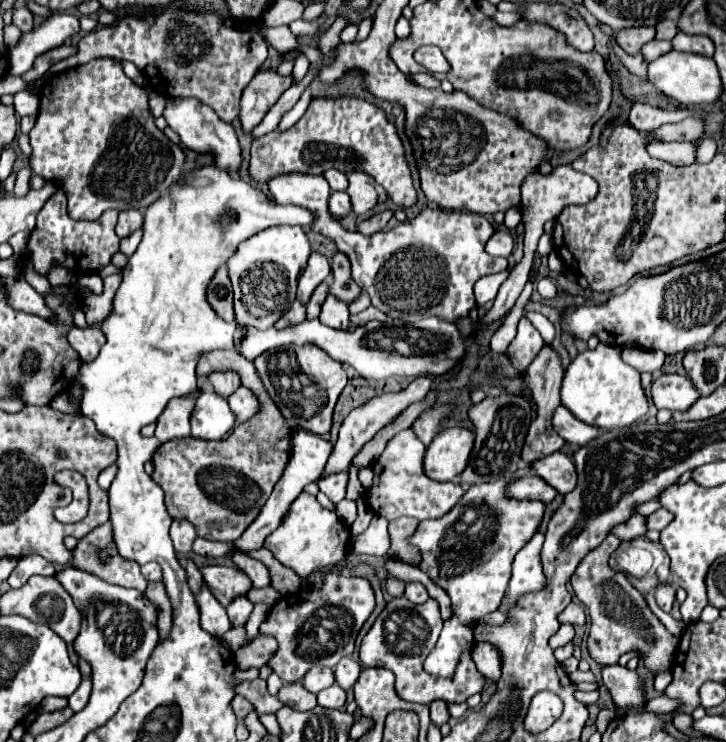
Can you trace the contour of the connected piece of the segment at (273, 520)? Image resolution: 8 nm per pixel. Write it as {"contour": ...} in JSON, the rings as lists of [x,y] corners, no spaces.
{"contour":[[[294,428],[290,462],[288,462],[288,466],[286,466],[286,470],[284,470],[280,482],[276,484],[272,496],[270,496],[268,502],[264,504],[260,516],[244,530],[244,536],[240,536],[240,540],[234,540],[234,542],[232,542],[234,550],[252,552],[252,550],[262,548],[264,538],[280,524],[280,520],[284,520],[284,514],[288,512],[290,504],[300,496],[300,492],[304,490],[304,486],[310,484],[310,482],[314,482],[314,480],[318,480],[318,476],[320,476],[320,472],[322,472],[322,468],[324,468],[328,456],[332,454],[332,448],[334,448],[334,444],[332,444],[330,440],[324,440],[324,436],[316,436],[316,434],[312,434],[312,432],[304,432],[304,430],[300,430],[300,428]]]}

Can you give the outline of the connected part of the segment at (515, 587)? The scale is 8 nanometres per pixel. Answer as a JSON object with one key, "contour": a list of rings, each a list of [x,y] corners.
{"contour":[[[536,532],[532,536],[532,540],[516,554],[514,558],[514,570],[512,570],[512,578],[510,578],[510,586],[508,586],[508,594],[504,596],[502,604],[498,610],[484,616],[479,623],[485,625],[501,625],[506,620],[506,614],[514,606],[514,602],[518,600],[520,594],[526,594],[530,590],[538,590],[544,582],[544,574],[542,574],[542,566],[540,566],[540,548],[544,542],[544,534]]]}

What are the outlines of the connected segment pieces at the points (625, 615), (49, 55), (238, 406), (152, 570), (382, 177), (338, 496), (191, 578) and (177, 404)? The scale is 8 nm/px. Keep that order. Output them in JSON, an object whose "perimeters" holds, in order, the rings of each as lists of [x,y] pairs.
{"perimeters":[[[[612,534],[604,538],[600,548],[588,552],[578,564],[570,584],[578,600],[588,608],[592,618],[592,630],[588,636],[588,652],[598,662],[598,648],[618,648],[618,650],[636,650],[642,656],[646,670],[652,676],[670,670],[674,654],[678,650],[678,638],[666,630],[666,626],[654,616],[648,608],[646,598],[626,580],[622,572],[616,572],[608,566],[610,554],[618,548],[620,540]]],[[[62,44],[62,46],[56,46],[56,48],[48,50],[48,52],[40,54],[40,56],[36,58],[34,66],[32,66],[28,72],[22,74],[22,78],[24,78],[26,82],[38,80],[40,76],[44,76],[44,74],[52,68],[52,64],[56,64],[56,62],[68,58],[68,56],[74,56],[74,54],[76,54],[76,46],[64,46],[64,44]]],[[[240,386],[240,388],[228,398],[228,404],[230,404],[230,408],[232,408],[232,412],[234,412],[238,424],[250,420],[250,418],[256,414],[256,410],[258,410],[256,396],[254,396],[250,390],[246,390],[244,386]]],[[[148,562],[142,566],[142,574],[146,580],[152,580],[152,582],[158,582],[162,580],[162,572],[160,572],[160,566],[156,562]]],[[[360,96],[314,98],[306,114],[292,128],[284,132],[274,130],[252,142],[248,174],[258,184],[268,184],[278,174],[324,174],[328,168],[344,174],[366,172],[400,208],[410,208],[418,202],[412,172],[394,122],[386,118],[380,106]]],[[[344,472],[332,474],[332,476],[326,476],[326,478],[318,480],[320,490],[322,490],[334,504],[338,504],[338,502],[346,496],[346,484],[348,484],[348,474],[344,474]]],[[[188,556],[180,558],[178,562],[180,562],[180,566],[186,570],[186,580],[188,580],[188,584],[190,584],[190,588],[192,588],[192,592],[196,592],[196,590],[200,588],[200,584],[202,584],[200,568],[198,568],[198,566],[188,558]]],[[[194,396],[172,398],[166,410],[160,414],[156,421],[154,436],[163,444],[174,438],[190,436],[190,414],[194,406]]]]}

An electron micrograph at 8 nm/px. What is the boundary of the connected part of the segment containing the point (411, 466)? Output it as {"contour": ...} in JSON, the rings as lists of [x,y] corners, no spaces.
{"contour":[[[402,430],[394,438],[388,440],[386,450],[376,458],[372,470],[374,470],[374,482],[372,488],[364,492],[364,498],[368,506],[374,510],[374,514],[386,518],[388,522],[410,516],[416,520],[428,520],[428,518],[440,518],[444,516],[464,494],[462,486],[456,482],[434,482],[424,472],[424,444],[416,438],[412,430]]]}

